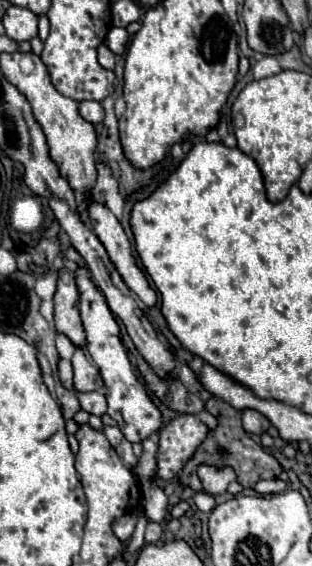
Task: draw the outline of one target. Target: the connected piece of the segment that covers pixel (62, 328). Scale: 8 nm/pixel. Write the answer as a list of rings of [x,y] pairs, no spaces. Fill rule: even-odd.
[[[67,267],[59,271],[55,293],[55,327],[59,333],[67,335],[73,345],[85,347],[87,341],[79,317],[79,289],[75,283],[75,273]]]

